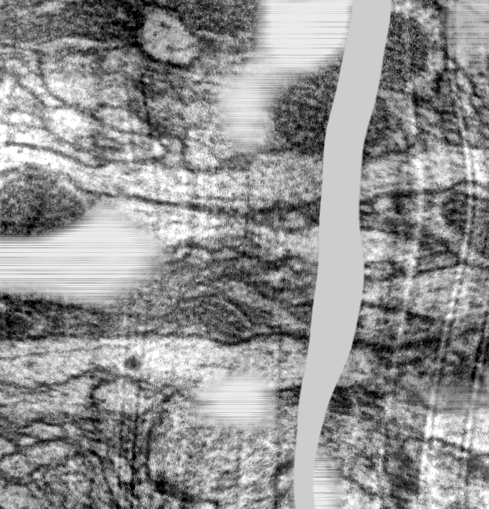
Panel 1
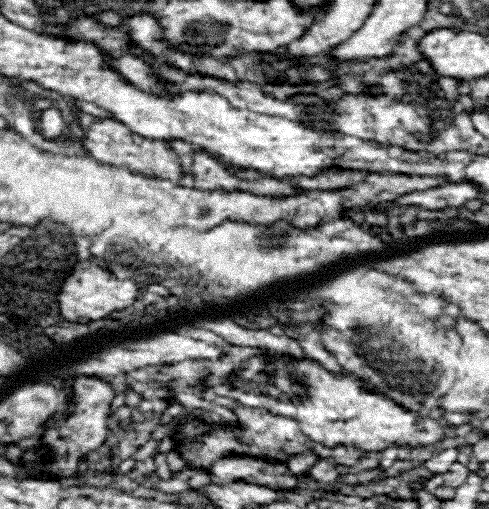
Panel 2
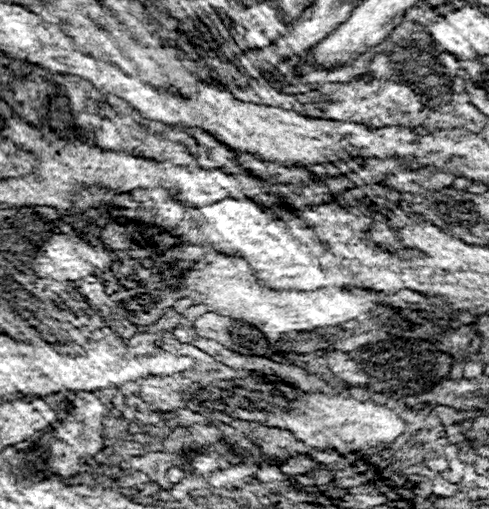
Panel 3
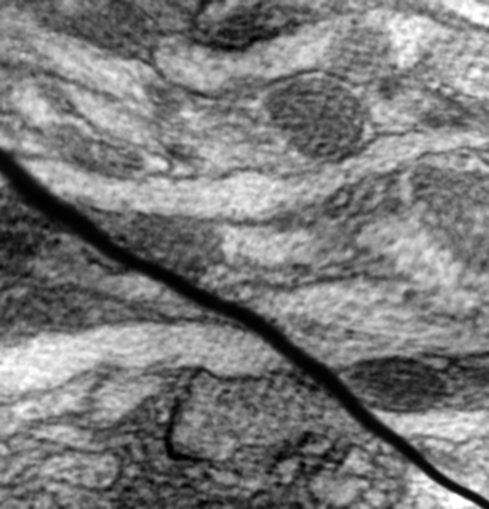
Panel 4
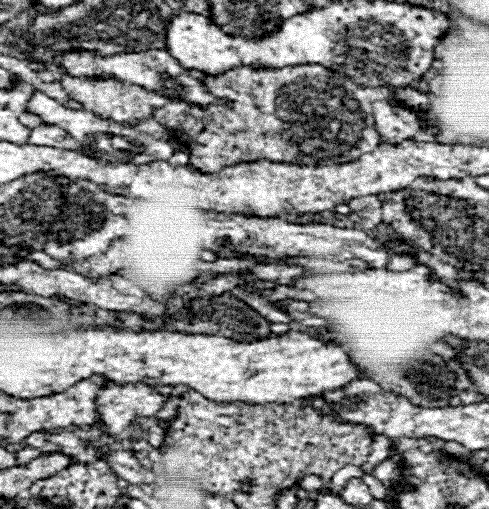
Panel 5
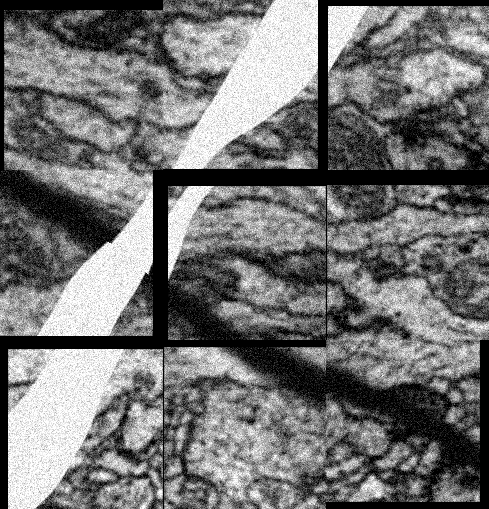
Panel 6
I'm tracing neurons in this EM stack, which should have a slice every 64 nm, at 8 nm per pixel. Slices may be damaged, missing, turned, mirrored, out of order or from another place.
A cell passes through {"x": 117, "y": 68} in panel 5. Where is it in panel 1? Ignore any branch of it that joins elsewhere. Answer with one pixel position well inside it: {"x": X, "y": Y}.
{"x": 128, "y": 60}

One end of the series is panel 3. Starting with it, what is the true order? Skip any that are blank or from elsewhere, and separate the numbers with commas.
3, 2, 6, 4, 5, 1

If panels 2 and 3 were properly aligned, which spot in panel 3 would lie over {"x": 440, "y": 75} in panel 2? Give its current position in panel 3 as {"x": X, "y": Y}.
{"x": 440, "y": 50}

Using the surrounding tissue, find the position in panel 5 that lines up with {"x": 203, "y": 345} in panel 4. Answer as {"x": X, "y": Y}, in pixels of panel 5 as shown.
{"x": 190, "y": 362}

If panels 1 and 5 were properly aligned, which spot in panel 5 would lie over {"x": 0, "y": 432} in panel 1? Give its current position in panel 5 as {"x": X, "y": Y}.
{"x": 1, "y": 443}

